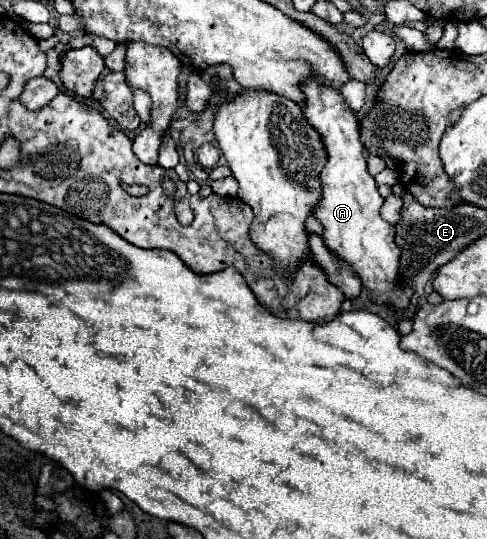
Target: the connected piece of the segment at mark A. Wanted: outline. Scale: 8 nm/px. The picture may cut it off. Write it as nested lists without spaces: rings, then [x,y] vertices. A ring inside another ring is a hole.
[[[314,75],[302,83],[304,93],[304,117],[324,139],[326,163],[320,171],[322,199],[314,205],[314,217],[324,227],[326,245],[348,261],[360,275],[362,285],[372,293],[374,303],[398,305],[398,309],[408,307],[412,291],[398,289],[398,259],[400,249],[394,243],[394,227],[380,217],[380,207],[384,199],[378,193],[374,177],[366,171],[364,147],[360,143],[358,117],[346,105],[342,93],[334,85],[320,83]]]

